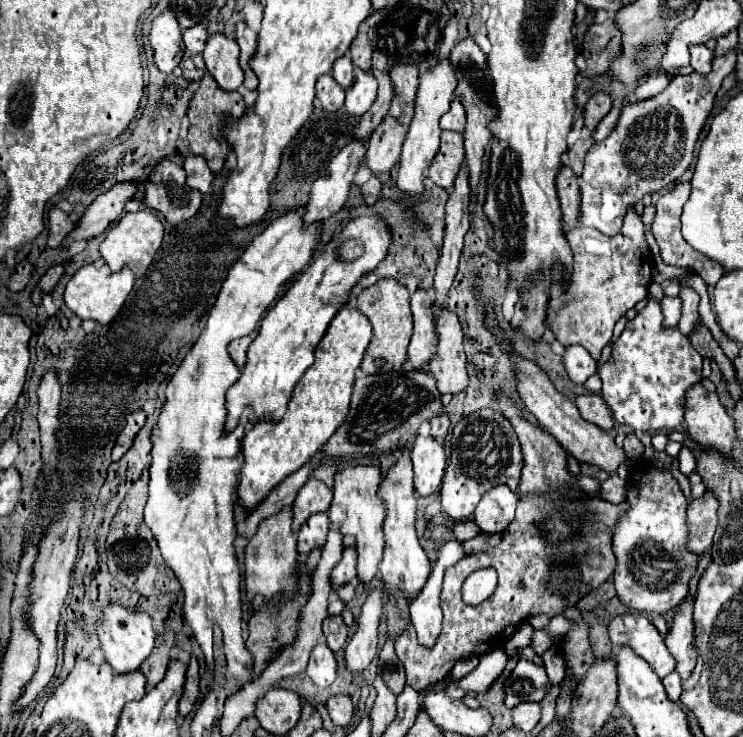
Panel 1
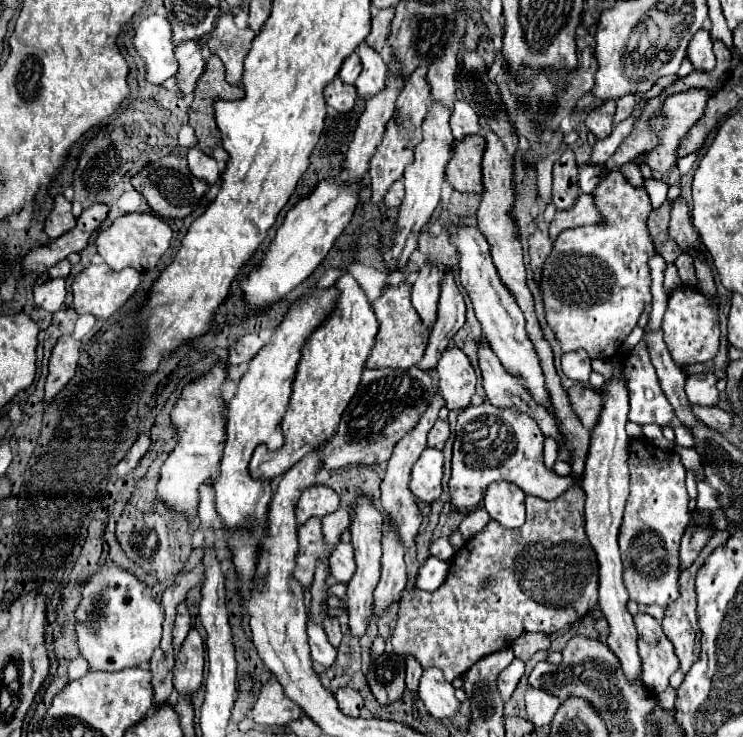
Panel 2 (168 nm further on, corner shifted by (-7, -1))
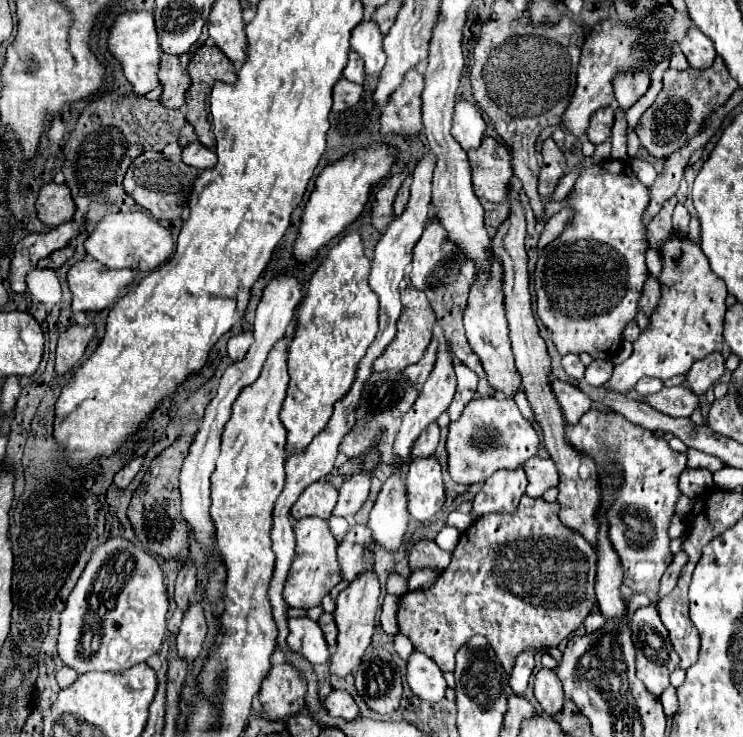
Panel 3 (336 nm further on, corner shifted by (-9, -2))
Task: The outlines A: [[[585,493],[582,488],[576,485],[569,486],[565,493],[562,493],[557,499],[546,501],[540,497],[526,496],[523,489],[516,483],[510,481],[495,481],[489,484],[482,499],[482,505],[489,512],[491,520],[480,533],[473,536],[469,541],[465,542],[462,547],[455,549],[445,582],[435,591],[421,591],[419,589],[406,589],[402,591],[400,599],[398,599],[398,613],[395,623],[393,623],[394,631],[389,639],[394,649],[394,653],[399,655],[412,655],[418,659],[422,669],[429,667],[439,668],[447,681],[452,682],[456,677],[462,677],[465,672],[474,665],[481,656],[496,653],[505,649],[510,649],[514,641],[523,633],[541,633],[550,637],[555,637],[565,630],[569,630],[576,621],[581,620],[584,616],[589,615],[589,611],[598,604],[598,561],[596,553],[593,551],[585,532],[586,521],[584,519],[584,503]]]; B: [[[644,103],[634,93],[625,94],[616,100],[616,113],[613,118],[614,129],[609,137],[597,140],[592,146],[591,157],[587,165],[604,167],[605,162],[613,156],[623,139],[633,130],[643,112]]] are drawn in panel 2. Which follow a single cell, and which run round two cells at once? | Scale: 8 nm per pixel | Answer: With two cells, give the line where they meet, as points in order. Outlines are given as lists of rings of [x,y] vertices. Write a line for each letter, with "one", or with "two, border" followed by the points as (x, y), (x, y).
A: two, border (526, 496), (525, 519), (519, 526), (509, 528), (494, 519), (491, 520)
B: two, border (640, 102), (634, 107), (631, 114), (614, 126)

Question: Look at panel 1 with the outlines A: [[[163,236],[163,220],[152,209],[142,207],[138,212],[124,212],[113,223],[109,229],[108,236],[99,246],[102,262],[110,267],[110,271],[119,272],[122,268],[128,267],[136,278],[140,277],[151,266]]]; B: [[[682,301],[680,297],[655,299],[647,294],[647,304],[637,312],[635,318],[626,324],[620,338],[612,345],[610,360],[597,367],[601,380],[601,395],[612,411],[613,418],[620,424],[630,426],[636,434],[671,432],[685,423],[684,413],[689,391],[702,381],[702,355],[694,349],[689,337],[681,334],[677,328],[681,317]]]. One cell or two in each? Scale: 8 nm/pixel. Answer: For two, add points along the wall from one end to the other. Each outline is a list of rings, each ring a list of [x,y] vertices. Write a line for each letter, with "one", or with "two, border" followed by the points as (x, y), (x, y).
A: one
B: two, border (660, 300), (660, 310), (663, 315), (662, 322), (666, 326), (676, 327)

